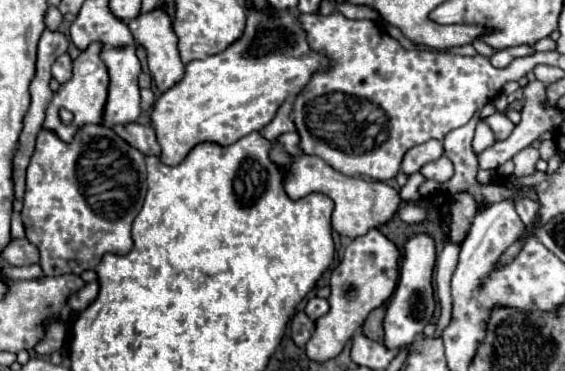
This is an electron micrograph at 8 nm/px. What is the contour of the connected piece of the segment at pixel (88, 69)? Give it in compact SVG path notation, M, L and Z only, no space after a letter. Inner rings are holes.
M93 43L87 51L83 51L75 61L73 61L73 77L63 83L59 87L59 91L53 93L53 99L49 101L47 109L45 109L45 121L43 121L43 129L53 131L61 141L69 143L77 129L85 127L85 125L101 125L103 117L105 117L105 103L107 103L107 89L109 89L109 73L107 67L103 65L103 61L99 59L99 51L101 45ZM59 109L67 109L73 113L73 121L71 123L63 123L59 117Z

